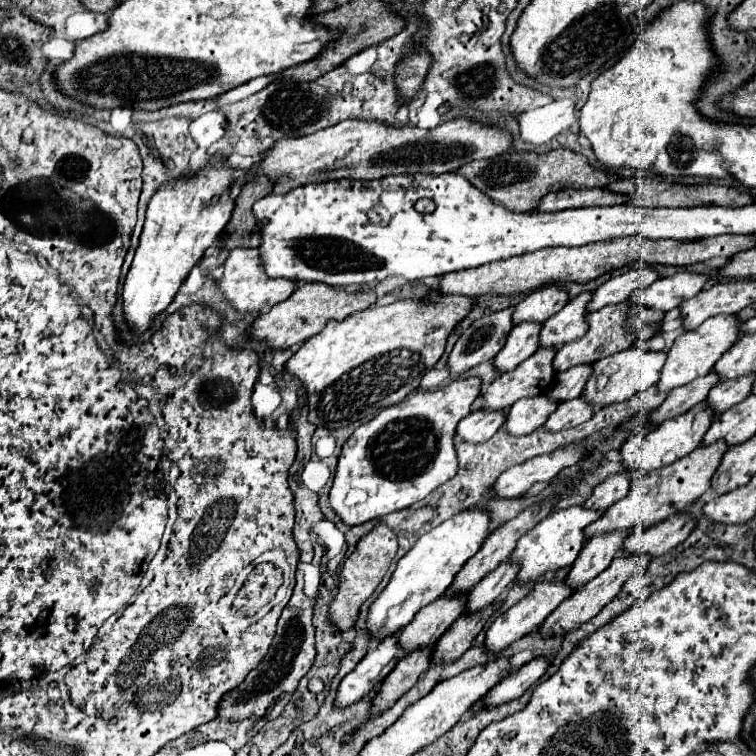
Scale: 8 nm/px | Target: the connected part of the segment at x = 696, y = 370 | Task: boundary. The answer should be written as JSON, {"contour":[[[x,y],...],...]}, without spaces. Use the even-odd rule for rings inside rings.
{"contour":[[[716,315],[706,319],[698,329],[682,333],[680,337],[676,337],[674,345],[668,351],[666,357],[666,365],[662,369],[662,377],[656,383],[656,389],[662,393],[672,391],[674,387],[686,385],[698,377],[704,377],[712,371],[712,365],[722,357],[722,353],[726,353],[728,347],[732,347],[738,339],[738,321],[734,315]]]}

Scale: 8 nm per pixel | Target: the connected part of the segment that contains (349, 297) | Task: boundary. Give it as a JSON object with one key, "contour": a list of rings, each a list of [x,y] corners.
{"contour":[[[304,283],[286,301],[276,303],[268,313],[258,315],[252,321],[250,331],[246,335],[248,335],[248,339],[266,343],[270,349],[290,349],[302,341],[310,339],[312,335],[320,333],[324,329],[324,325],[328,323],[328,319],[340,321],[356,311],[362,311],[370,305],[374,305],[374,301],[376,301],[374,291],[346,293],[346,291],[334,291],[332,287],[320,285],[320,283]]]}

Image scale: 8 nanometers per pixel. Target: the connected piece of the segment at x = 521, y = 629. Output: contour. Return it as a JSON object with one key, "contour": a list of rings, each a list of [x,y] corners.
{"contour":[[[538,581],[534,585],[534,589],[520,601],[516,603],[514,607],[510,607],[506,613],[502,613],[498,619],[492,621],[492,625],[488,627],[486,631],[486,651],[496,655],[500,651],[504,651],[508,645],[512,645],[514,641],[518,641],[520,637],[532,633],[536,627],[542,625],[542,621],[564,601],[572,595],[572,589],[568,589],[564,585],[564,581],[558,581],[558,583],[550,583],[550,581]]]}

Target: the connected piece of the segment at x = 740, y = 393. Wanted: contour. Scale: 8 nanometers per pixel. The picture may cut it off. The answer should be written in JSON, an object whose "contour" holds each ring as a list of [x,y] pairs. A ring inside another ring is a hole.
{"contour":[[[754,375],[740,377],[736,381],[724,381],[710,389],[708,393],[708,409],[712,411],[712,417],[718,417],[720,413],[728,411],[732,405],[744,401],[750,395],[750,387],[754,383]]]}

